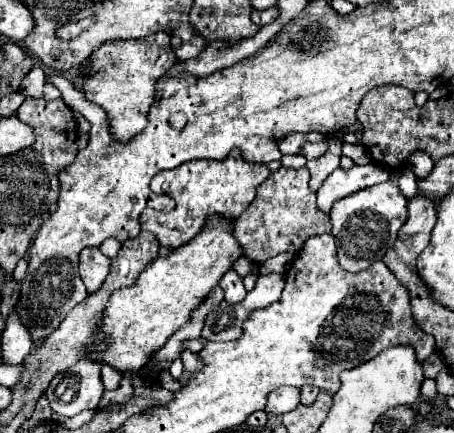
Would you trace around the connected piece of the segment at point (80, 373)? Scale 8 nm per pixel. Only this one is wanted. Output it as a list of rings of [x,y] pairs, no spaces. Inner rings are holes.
[[[82,359],[70,369],[58,373],[46,389],[52,411],[64,417],[74,417],[80,411],[96,409],[104,393],[100,367],[100,361]]]

